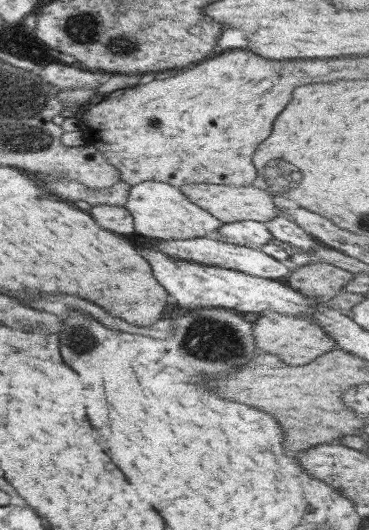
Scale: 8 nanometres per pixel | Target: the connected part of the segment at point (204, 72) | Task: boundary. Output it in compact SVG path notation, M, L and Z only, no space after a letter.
M230 50L166 80L154 80L146 86L138 84L110 93L97 92L79 107L80 128L85 132L87 143L97 146L131 187L149 180L178 188L192 183L251 186L259 175L254 166L258 142L266 140L272 132L272 124L290 102L292 90L310 82L326 82L326 76L330 76L330 64L322 64L322 60L278 62L244 50Z

